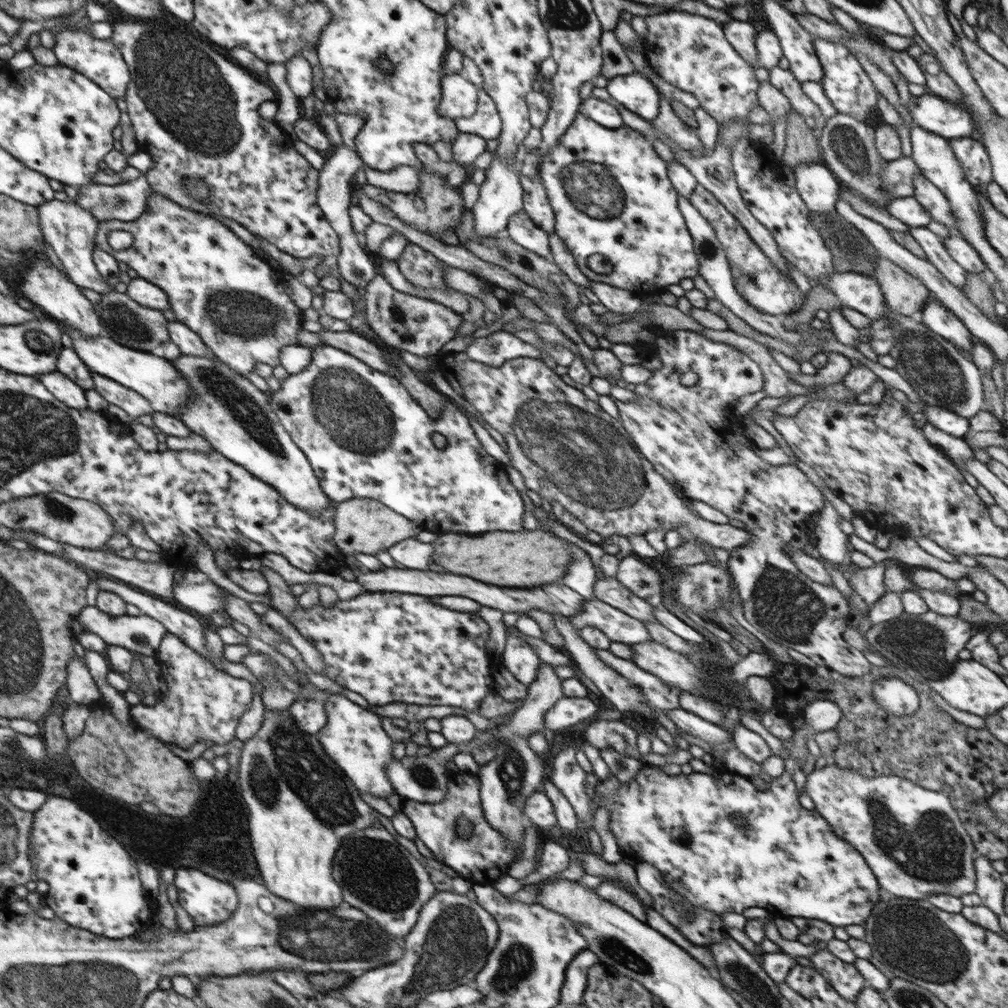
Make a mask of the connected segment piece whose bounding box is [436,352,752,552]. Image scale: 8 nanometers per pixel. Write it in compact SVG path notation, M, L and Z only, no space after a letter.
M450 352L447 354L441 353L437 356L436 364L444 378L448 381L448 384L454 389L454 392L458 392L462 398L470 402L470 404L480 412L482 419L490 424L496 432L502 434L508 446L508 456L510 456L509 458L512 461L511 464L520 474L522 474L526 487L538 493L540 498L550 503L558 502L560 506L564 506L564 508L566 508L574 518L578 518L588 530L598 533L603 539L608 537L617 539L621 536L628 538L632 535L644 535L646 532L655 530L666 530L666 532L668 532L669 530L677 530L679 525L684 525L690 530L690 533L695 539L704 540L704 542L708 542L712 547L724 548L724 550L729 552L734 548L744 547L750 543L752 534L746 532L746 530L735 528L734 526L730 526L730 524L715 524L708 520L700 520L688 506L688 501L686 501L686 499L679 494L673 488L672 484L670 484L670 482L668 482L659 472L656 472L653 464L647 458L644 458L643 454L637 450L634 442L632 442L632 437L622 426L621 421L608 415L598 403L589 400L588 397L582 393L581 388L566 384L566 382L562 380L561 375L549 368L544 361L538 360L537 358L518 357L507 360L502 366L490 366L472 360L464 352Z

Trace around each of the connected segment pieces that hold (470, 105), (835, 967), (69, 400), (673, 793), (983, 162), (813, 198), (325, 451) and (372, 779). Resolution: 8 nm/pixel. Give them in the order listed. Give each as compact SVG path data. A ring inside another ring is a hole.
M448 74L441 81L442 99L439 113L448 118L471 117L477 109L479 88L469 82L463 74Z
M827 948L822 950L818 949L816 953L808 958L814 965L812 968L814 968L816 972L822 973L822 978L824 978L846 1002L856 1002L856 998L858 998L862 990L868 986L866 980L854 967L854 964L840 960Z
M54 371L37 377L59 401L69 405L70 408L88 409L81 385L74 384L74 380L67 377L64 373Z
M638 763L636 769L636 776L627 783L620 783L612 774L608 776L607 780L599 780L593 786L594 793L592 794L598 800L599 805L604 806L610 816L608 828L614 835L619 846L619 852L627 861L633 859L636 862L648 862L654 868L658 868L663 874L664 884L670 886L672 890L678 890L678 894L682 896L683 900L689 906L697 906L710 910L714 914L720 915L723 912L734 912L742 915L746 908L752 906L760 906L760 908L767 909L770 914L788 918L789 916L797 916L804 918L816 918L816 920L823 920L832 926L850 926L850 924L862 925L866 918L869 918L870 912L879 903L878 890L881 886L874 876L872 869L867 865L861 852L848 844L842 837L839 837L833 832L833 828L827 823L821 814L818 814L814 809L808 810L802 806L798 801L800 798L800 791L796 787L794 778L792 778L786 770L784 775L773 779L768 790L758 790L748 778L738 774L730 773L724 769L719 775L703 774L694 772L692 774L680 774L679 776L668 776L660 767L652 767L645 764ZM740 815L745 820L749 820L750 826L744 827L736 826L731 818Z
M978 137L949 139L949 144L972 186L987 185L993 181L988 152Z
M820 162L800 164L793 173L795 187L810 212L832 215L840 193L840 184L833 172Z
M326 344L311 348L310 364L298 374L282 380L281 388L269 393L269 402L280 424L312 465L322 492L332 501L373 499L436 535L442 532L480 534L494 530L524 530L524 502L508 479L506 465L486 453L466 415L455 402L449 401L441 415L434 417L409 395L395 376L380 372L358 357ZM435 432L446 438L444 448L434 445L432 435Z
M330 692L323 705L327 723L316 737L323 744L328 756L359 791L383 798L394 793L386 775L385 764L393 757L392 748L398 741L392 740L384 731L380 716L338 693Z

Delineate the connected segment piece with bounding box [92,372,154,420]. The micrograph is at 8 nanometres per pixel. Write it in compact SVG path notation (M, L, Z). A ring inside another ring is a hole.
M93 372L92 380L94 381L94 389L100 393L100 396L103 396L110 405L119 406L134 420L139 416L144 416L144 414L151 415L154 412L152 405L146 398L130 390L130 388L118 384L115 380Z

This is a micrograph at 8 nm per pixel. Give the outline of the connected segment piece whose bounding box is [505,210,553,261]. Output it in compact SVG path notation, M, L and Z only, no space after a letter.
M519 210L509 218L505 235L520 246L535 252L538 256L553 261L549 235L534 224L533 220L523 210Z

